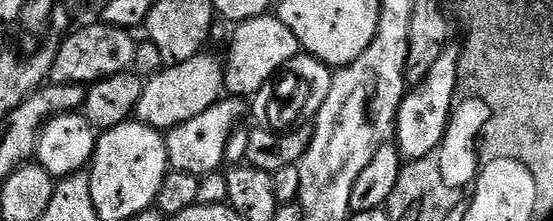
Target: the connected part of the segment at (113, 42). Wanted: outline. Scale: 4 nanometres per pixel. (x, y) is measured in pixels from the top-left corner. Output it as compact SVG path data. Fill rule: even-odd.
M103 22L88 24L85 28L69 31L63 37L60 48L55 49L50 77L53 84L83 84L91 86L97 80L104 80L119 72L132 68L136 53L137 37L127 28L115 28Z

